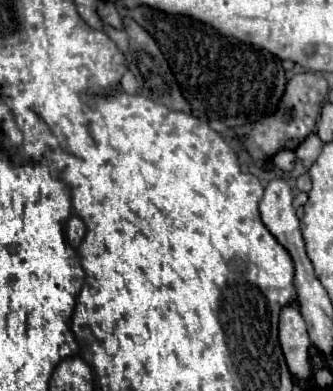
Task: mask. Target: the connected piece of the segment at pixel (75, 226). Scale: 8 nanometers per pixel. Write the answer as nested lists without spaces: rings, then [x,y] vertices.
[[[72,215],[72,217],[66,221],[66,239],[68,239],[74,249],[78,249],[84,233],[86,233],[86,227],[84,227],[82,219],[78,219],[76,215]]]

